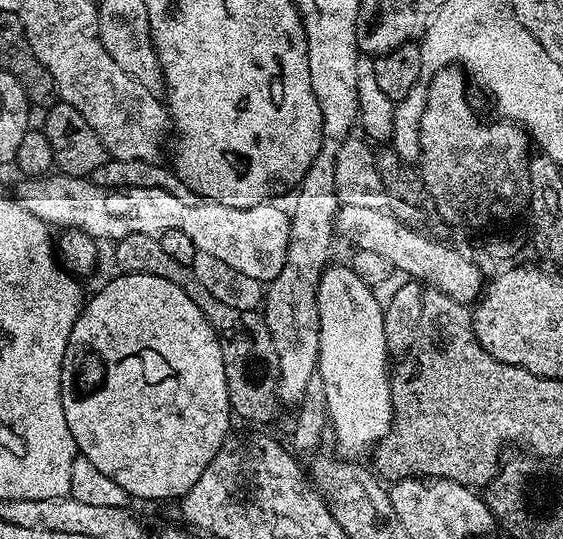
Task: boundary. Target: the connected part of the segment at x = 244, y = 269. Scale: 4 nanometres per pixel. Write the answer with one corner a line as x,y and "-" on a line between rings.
62,174
23,178
20,181
17,196
29,214
37,214
41,222
56,229
59,227
59,230
89,234
96,242
114,242
129,234
160,236
165,234
165,230
182,230
192,240
196,252
213,254
213,258
233,266
233,270
264,282
277,278
285,262
291,218
275,202
248,208
210,202
186,204
173,198
173,194
165,194
165,190
102,188
90,178

